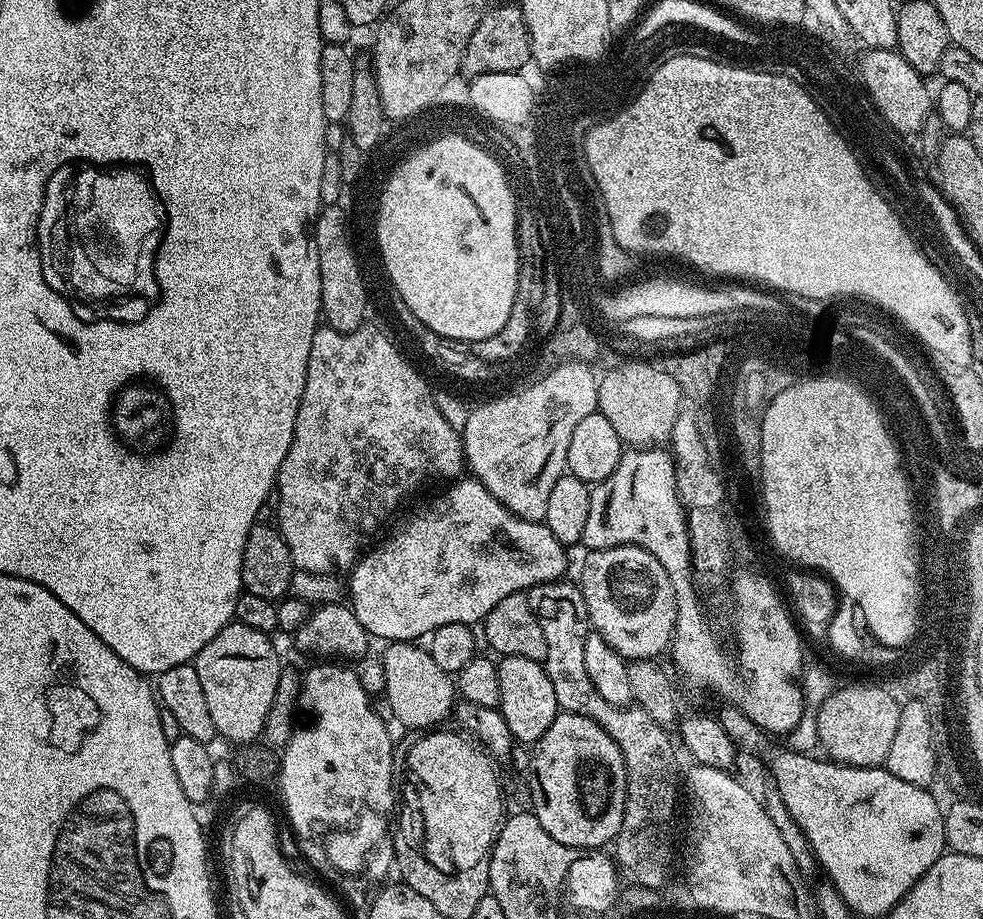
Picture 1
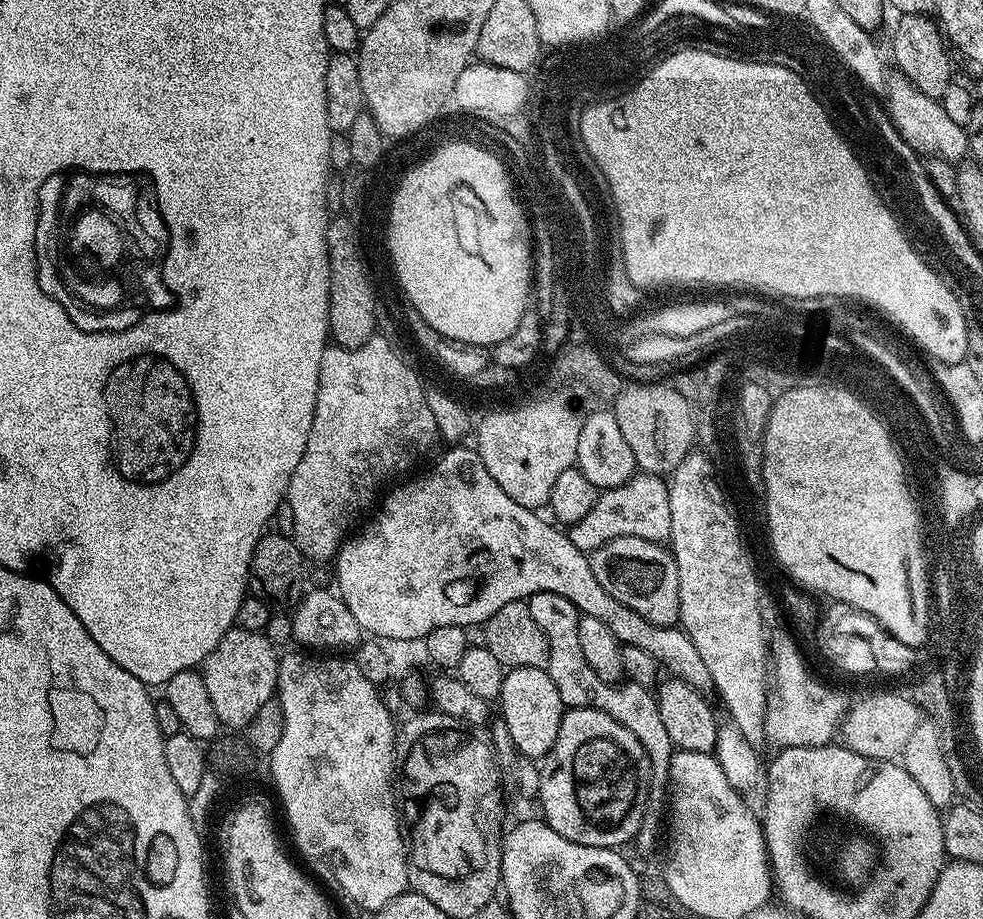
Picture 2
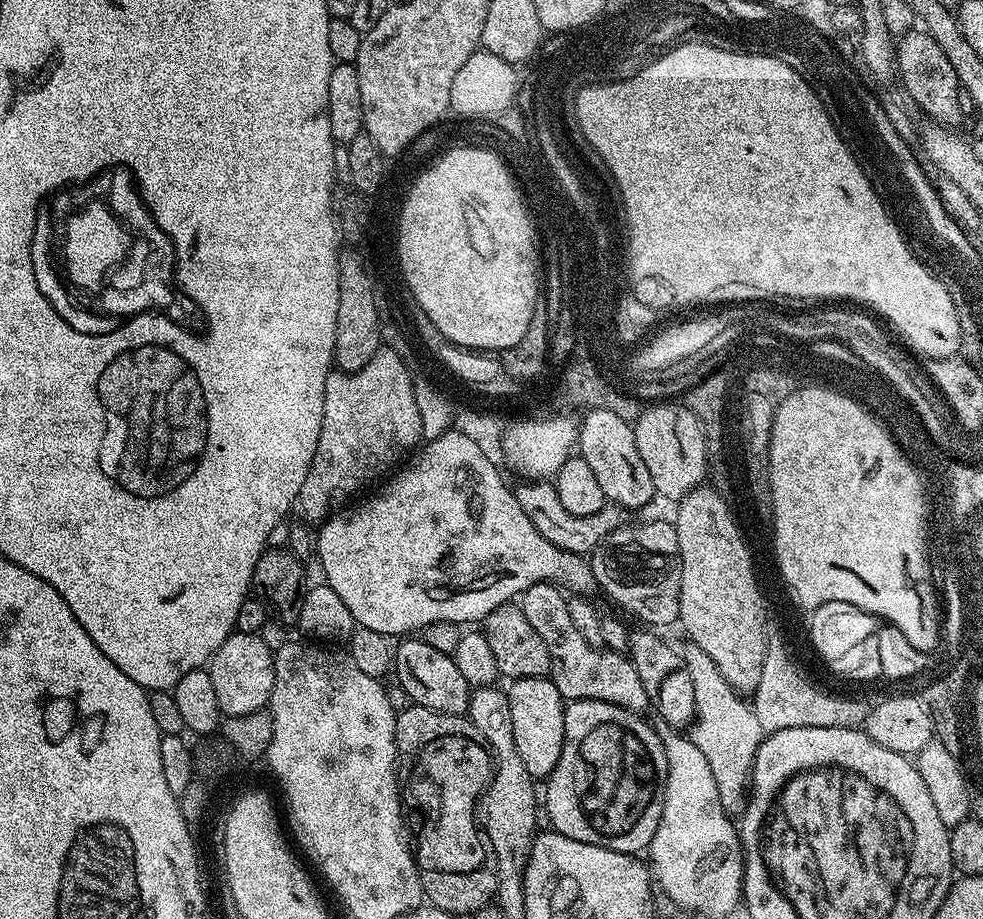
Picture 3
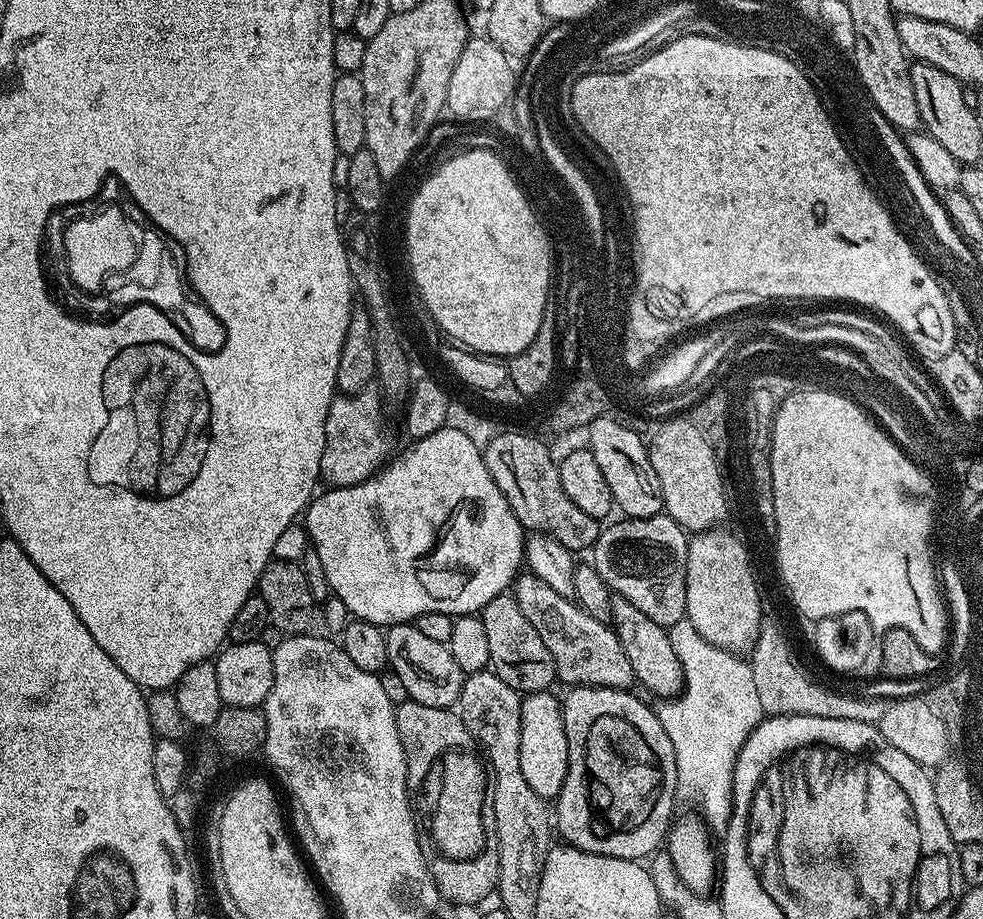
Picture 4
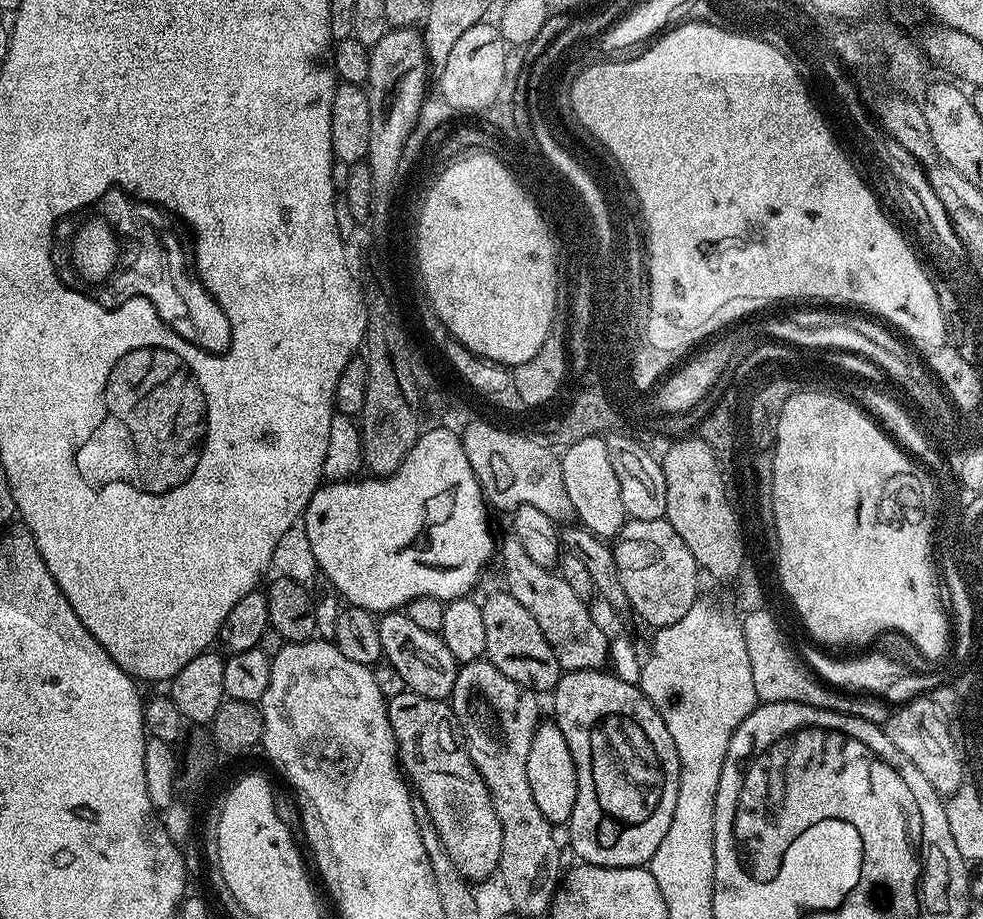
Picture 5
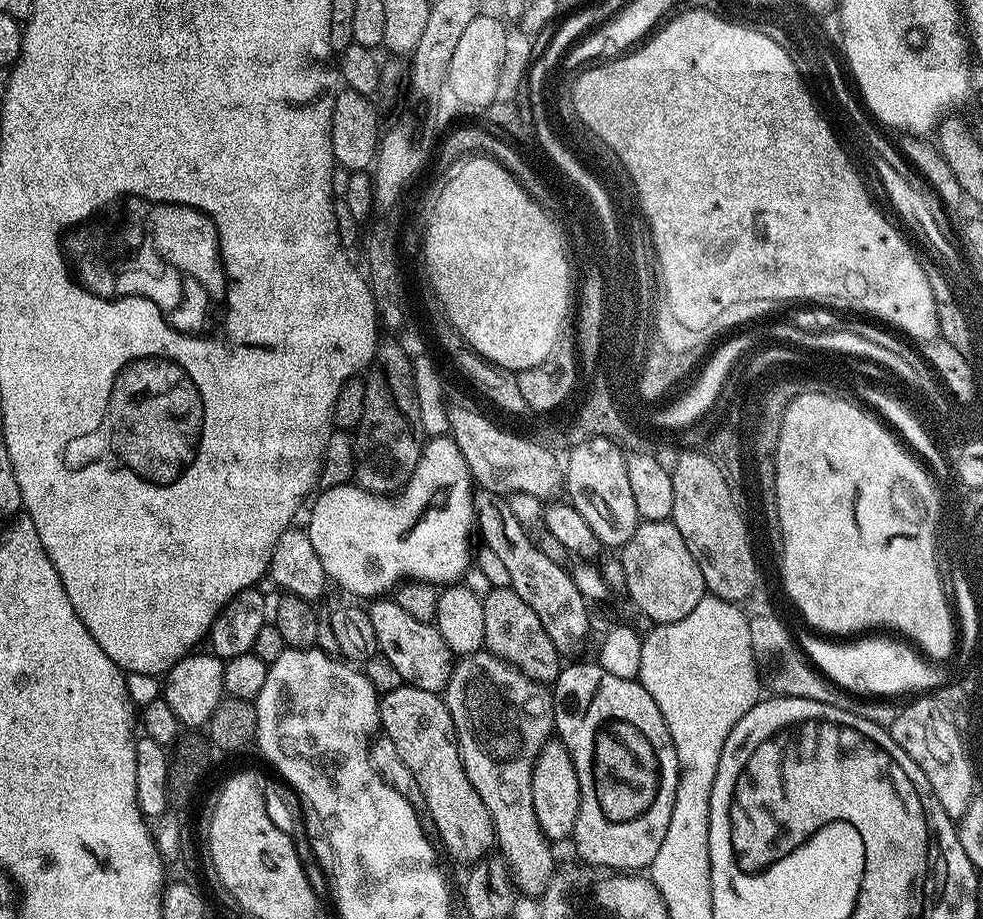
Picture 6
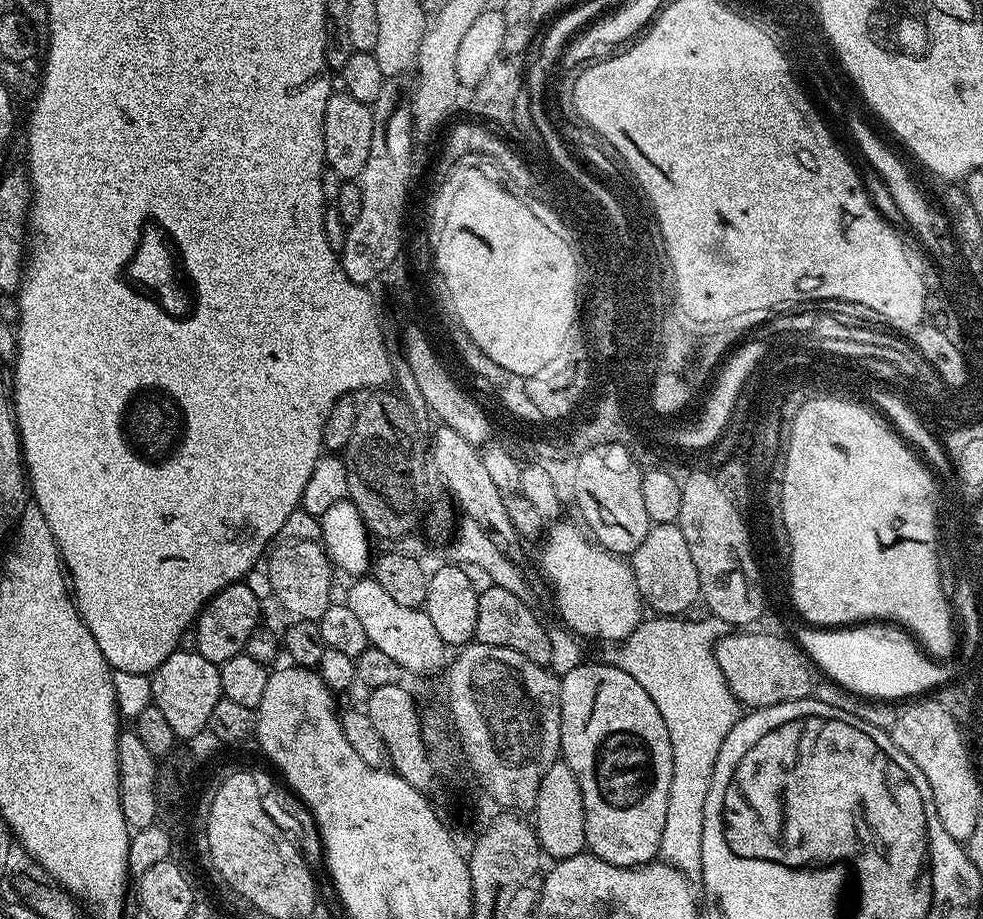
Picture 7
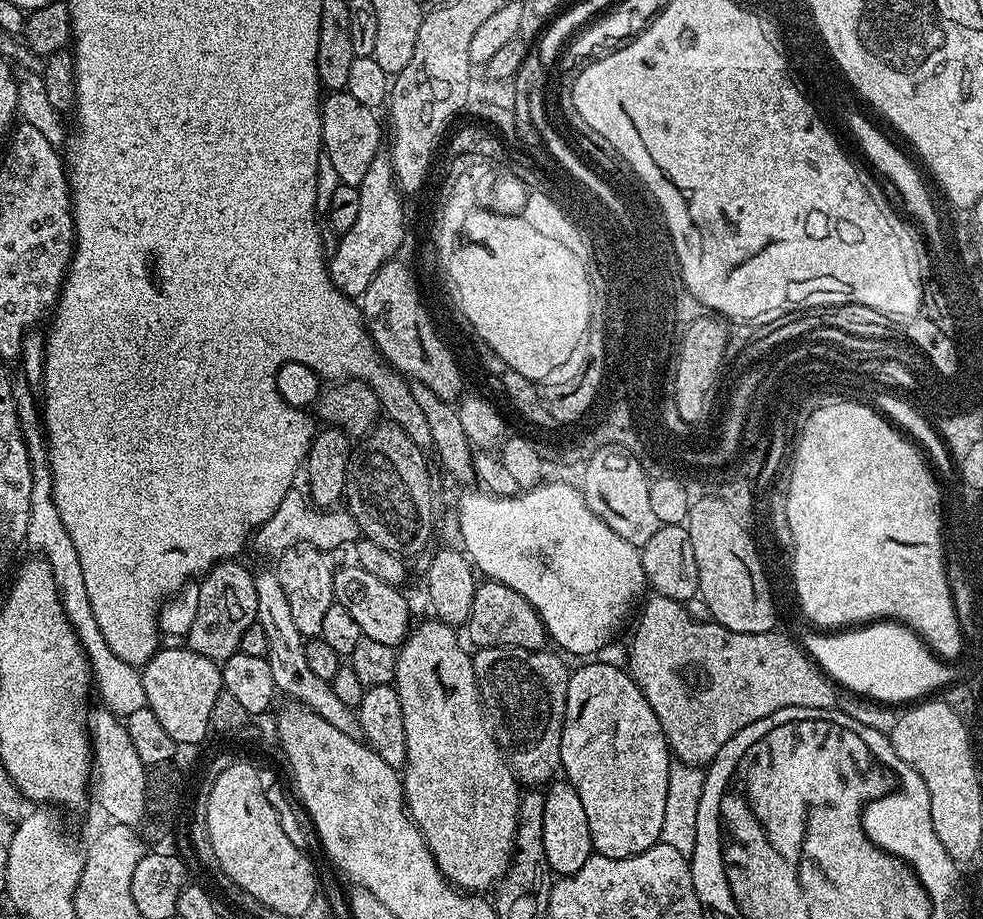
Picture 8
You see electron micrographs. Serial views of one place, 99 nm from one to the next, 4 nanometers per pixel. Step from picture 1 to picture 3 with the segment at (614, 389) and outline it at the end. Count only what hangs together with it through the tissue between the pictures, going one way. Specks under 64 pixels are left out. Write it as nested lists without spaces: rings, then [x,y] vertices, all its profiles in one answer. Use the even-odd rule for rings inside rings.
[[[658,408],[644,416],[637,430],[632,431],[634,442],[638,446],[638,455],[642,457],[642,462],[646,462],[646,470],[650,470],[650,479],[656,487],[656,496],[679,502],[684,499],[686,494],[693,492],[696,487],[700,474],[703,472],[703,445],[701,444],[700,431],[697,431],[696,421],[688,412],[677,408]]]

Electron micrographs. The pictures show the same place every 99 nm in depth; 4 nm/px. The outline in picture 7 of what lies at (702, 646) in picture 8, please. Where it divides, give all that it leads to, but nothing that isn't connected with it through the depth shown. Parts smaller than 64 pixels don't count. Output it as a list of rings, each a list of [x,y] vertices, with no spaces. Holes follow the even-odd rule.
[[[732,630],[716,641],[716,657],[730,686],[730,690],[745,709],[755,710],[774,706],[782,702],[806,700],[813,695],[814,679],[812,680],[813,665],[808,657],[801,651],[795,639],[787,640],[784,636],[775,636],[772,632],[752,632],[756,630]]]

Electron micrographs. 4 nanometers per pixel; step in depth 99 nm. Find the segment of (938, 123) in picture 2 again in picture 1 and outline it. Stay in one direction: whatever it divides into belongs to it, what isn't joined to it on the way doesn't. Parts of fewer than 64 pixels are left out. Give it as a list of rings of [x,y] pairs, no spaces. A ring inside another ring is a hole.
[[[874,48],[863,53],[864,61],[858,64],[858,72],[862,77],[864,91],[872,99],[872,105],[880,112],[884,123],[901,134],[919,133],[923,120],[933,111],[934,100],[928,96],[928,88],[924,85],[925,77],[906,62],[896,48]]]

